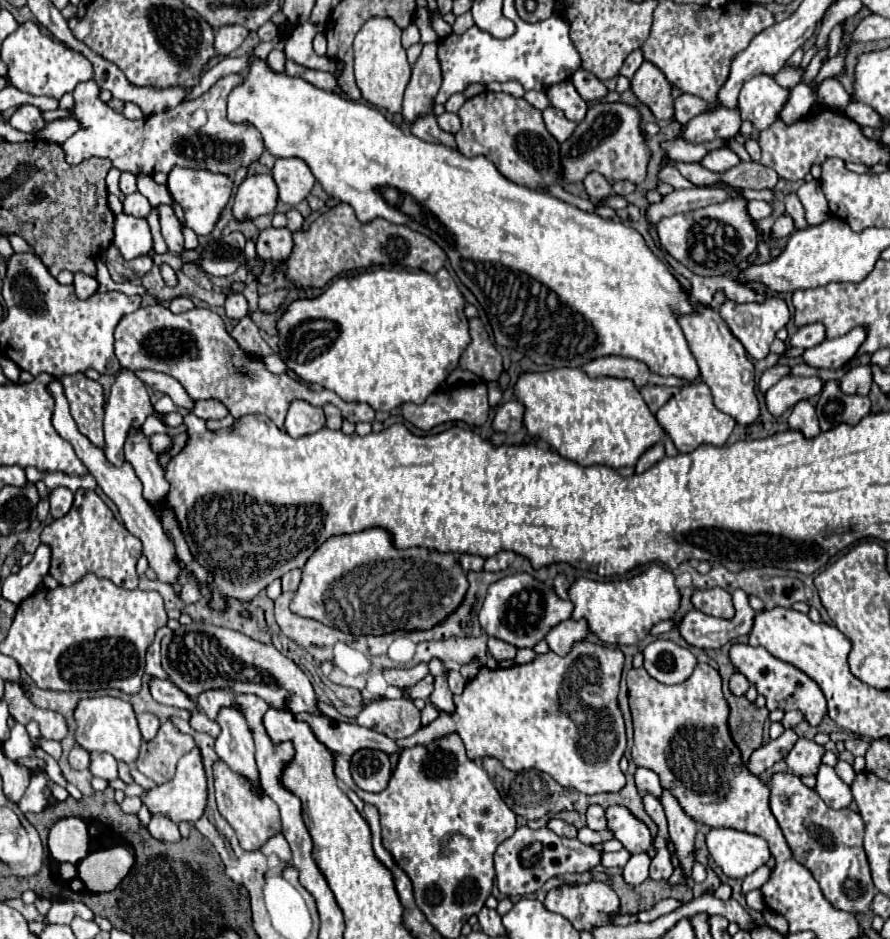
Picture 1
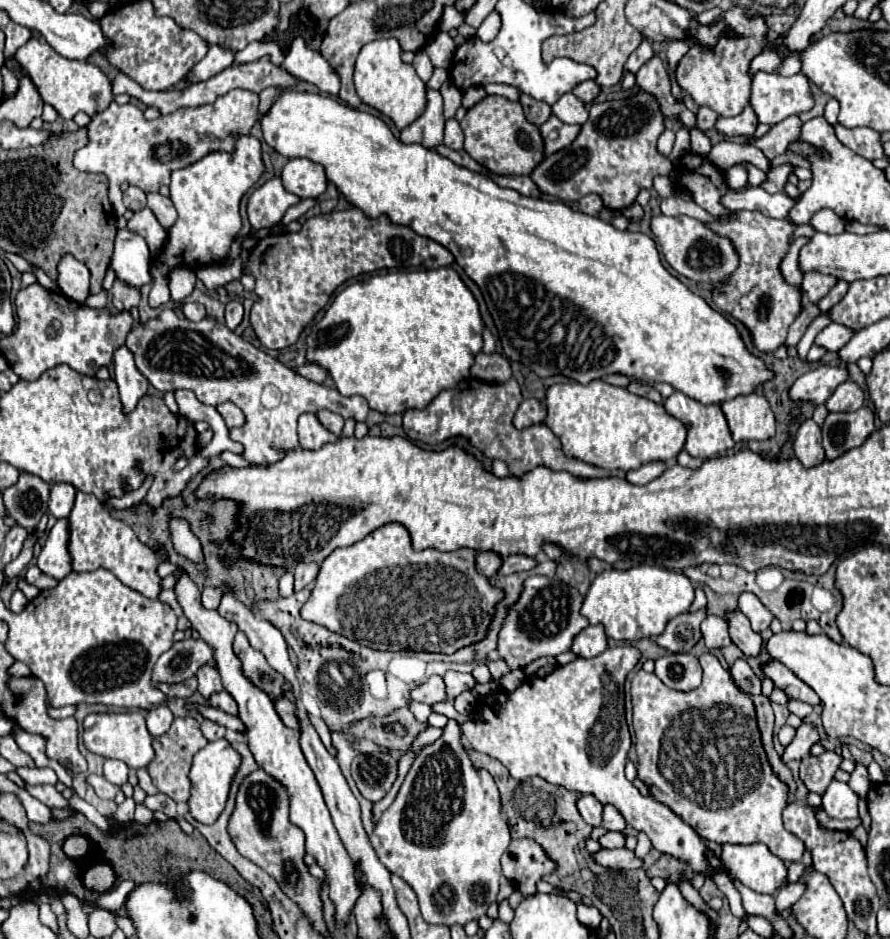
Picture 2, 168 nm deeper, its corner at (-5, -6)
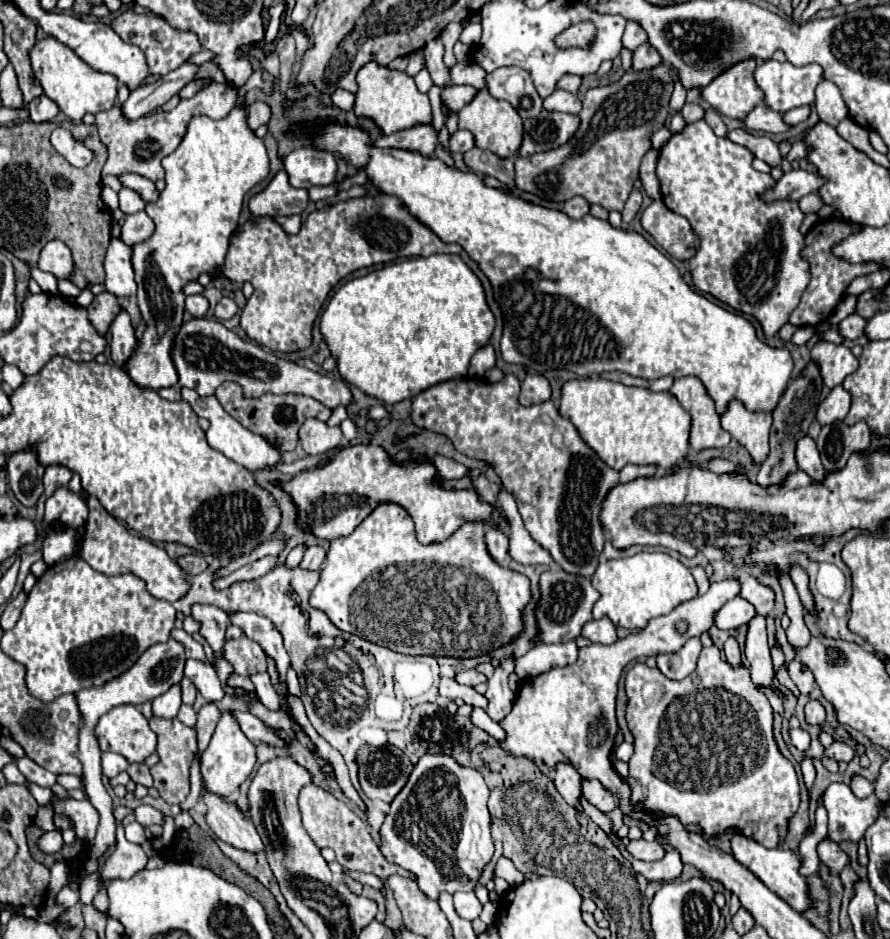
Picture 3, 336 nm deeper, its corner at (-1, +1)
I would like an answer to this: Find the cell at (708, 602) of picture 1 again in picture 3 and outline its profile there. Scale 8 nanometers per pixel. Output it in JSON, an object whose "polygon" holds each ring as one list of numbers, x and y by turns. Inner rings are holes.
{"polygon":[[756,616,748,626,746,658,750,662,750,676,754,686,774,690,774,666,770,658,770,646,766,642,764,616]]}

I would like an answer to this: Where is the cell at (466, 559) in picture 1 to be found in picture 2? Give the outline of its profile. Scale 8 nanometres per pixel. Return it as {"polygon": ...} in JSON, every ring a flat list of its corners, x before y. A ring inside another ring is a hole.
{"polygon":[[480,551,476,555,476,571,480,571,484,577,492,577,498,571,500,563,502,559,492,551]]}

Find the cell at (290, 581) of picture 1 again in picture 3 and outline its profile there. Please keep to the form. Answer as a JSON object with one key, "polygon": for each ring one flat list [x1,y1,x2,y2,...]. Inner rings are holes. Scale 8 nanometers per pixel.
{"polygon":[[310,546,302,558,300,568,304,570,318,570,326,558,326,550,322,546]]}

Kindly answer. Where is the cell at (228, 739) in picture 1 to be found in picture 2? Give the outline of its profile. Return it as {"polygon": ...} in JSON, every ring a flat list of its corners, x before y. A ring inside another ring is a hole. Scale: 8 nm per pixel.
{"polygon":[[226,691,212,695,208,703,210,703,212,707,218,707,218,709,220,709,220,711,224,711,224,713,236,715,236,701,234,701,234,699,232,699,232,695,228,695]]}

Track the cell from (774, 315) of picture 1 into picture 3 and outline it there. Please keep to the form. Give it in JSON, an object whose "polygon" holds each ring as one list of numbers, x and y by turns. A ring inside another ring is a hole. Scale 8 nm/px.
{"polygon":[[698,120,686,124,682,132,672,134,672,138,662,146,656,176,660,180,664,204,690,222,690,228,700,242,696,254,688,260,692,284,700,292,712,294,734,310,754,316,770,338,788,322,792,310,798,306,802,292,810,282,810,268,808,260,800,256,804,248,804,234,800,232,804,212,798,202,792,200,762,200,764,190,774,188,776,180,770,174,754,170,752,160,754,154,746,146,734,144,728,138,718,138,706,120]]}

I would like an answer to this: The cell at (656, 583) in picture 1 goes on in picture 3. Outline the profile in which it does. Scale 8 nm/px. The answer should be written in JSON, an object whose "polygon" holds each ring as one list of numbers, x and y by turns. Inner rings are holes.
{"polygon":[[640,552,630,558,604,560,592,576,592,586,602,594,594,604,594,618,608,616,616,626,642,630,652,618,672,612,678,604,698,596,690,568,666,552]]}

